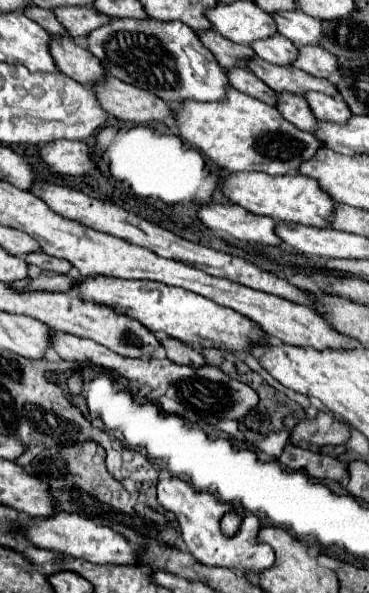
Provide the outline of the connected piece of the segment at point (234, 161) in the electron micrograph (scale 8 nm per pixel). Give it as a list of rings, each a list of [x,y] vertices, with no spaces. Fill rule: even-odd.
[[[228,89],[228,99],[218,103],[184,101],[184,105],[176,109],[176,127],[192,147],[230,173],[262,171],[268,175],[292,175],[298,173],[300,163],[312,159],[320,147],[318,139],[288,123],[276,107],[236,89]]]

